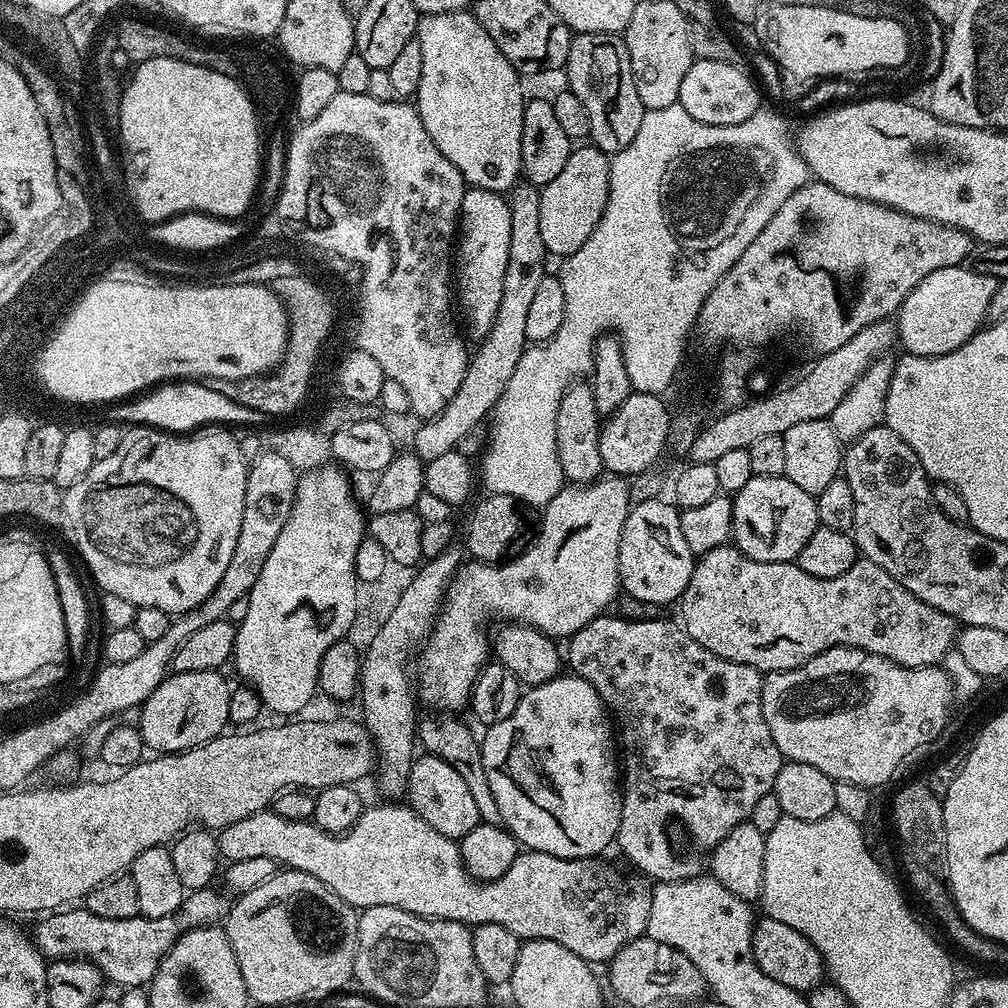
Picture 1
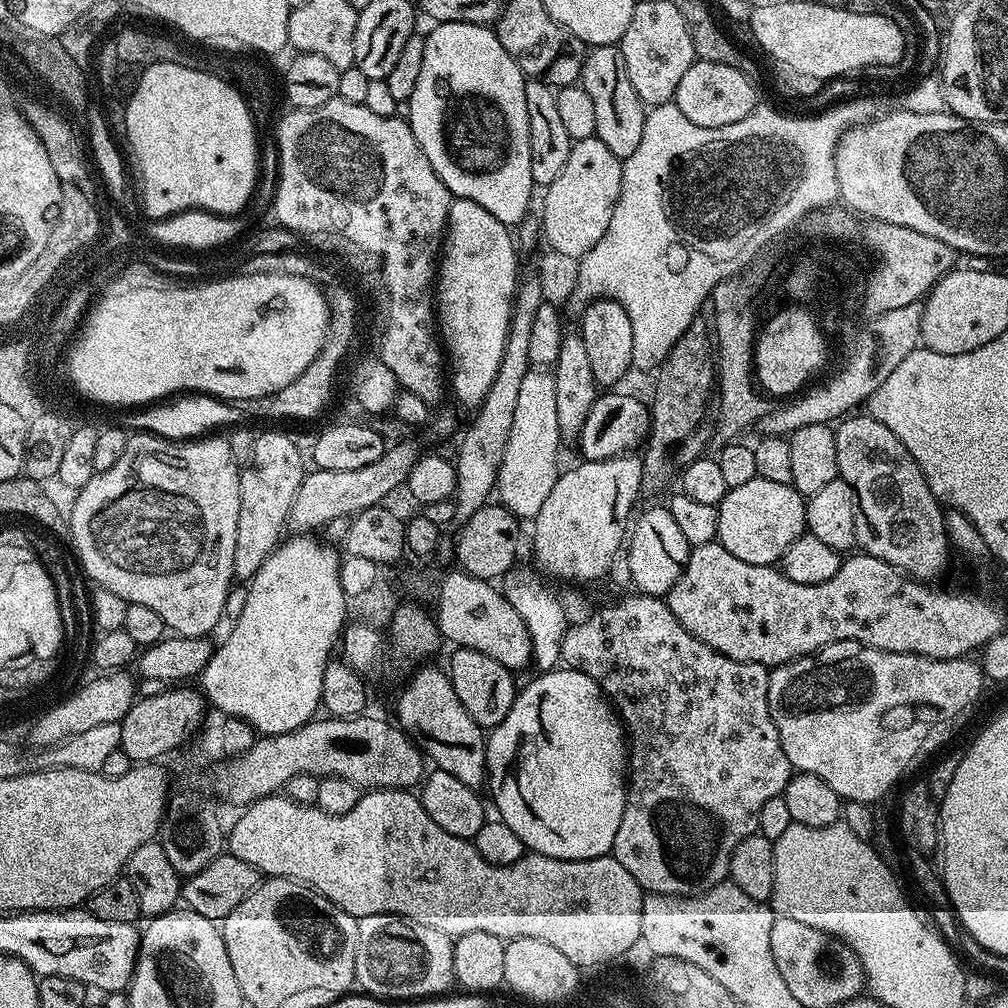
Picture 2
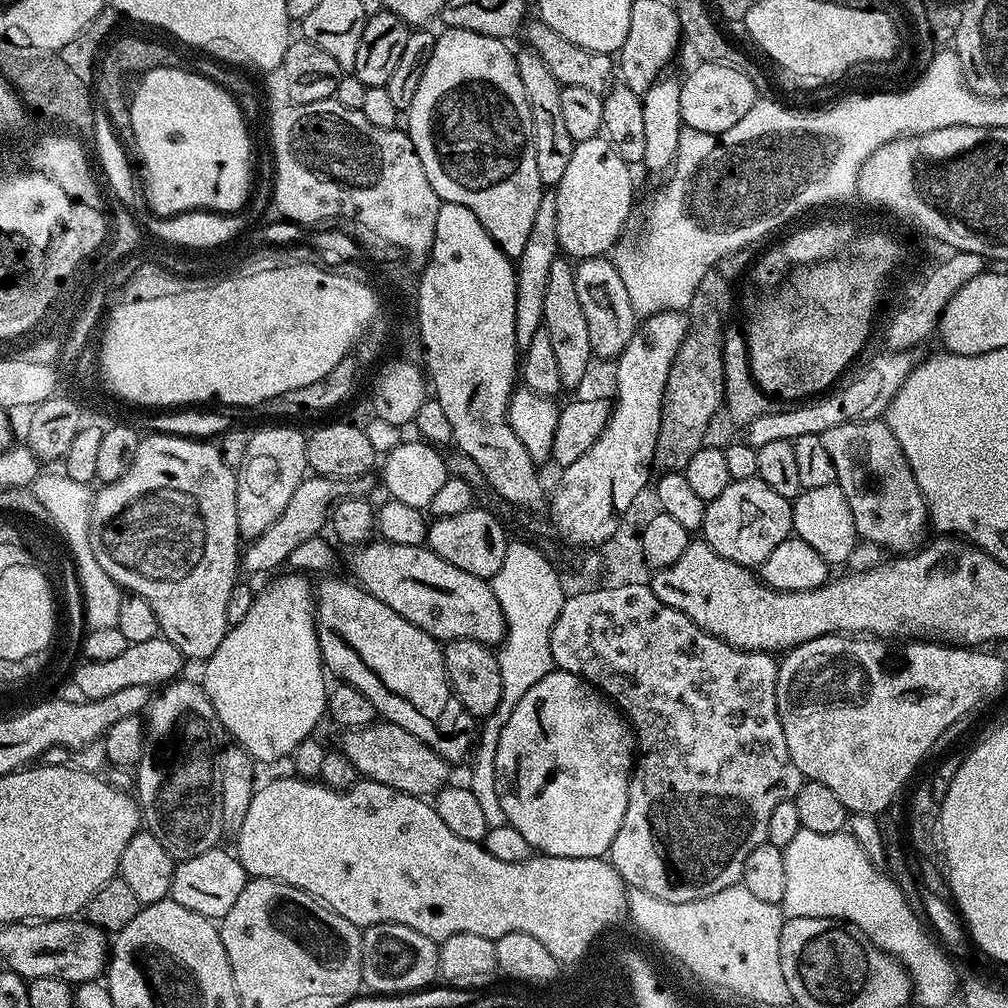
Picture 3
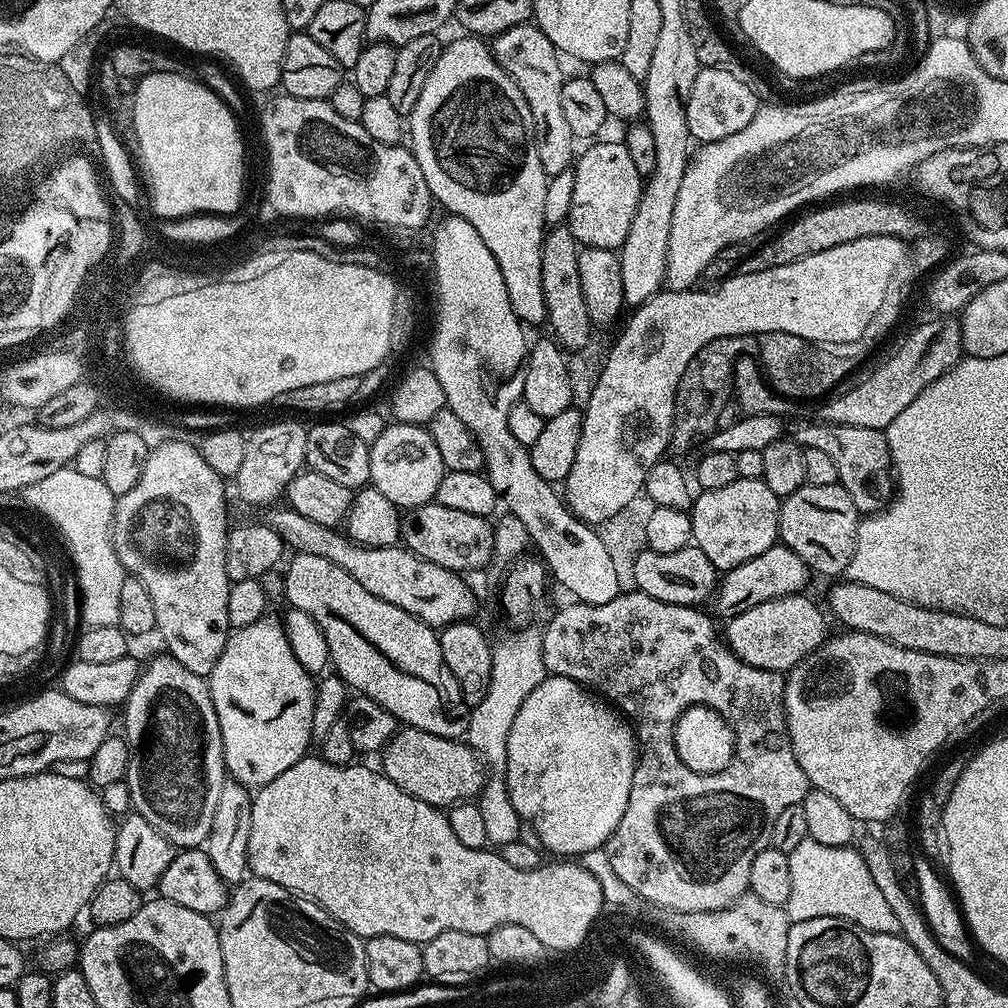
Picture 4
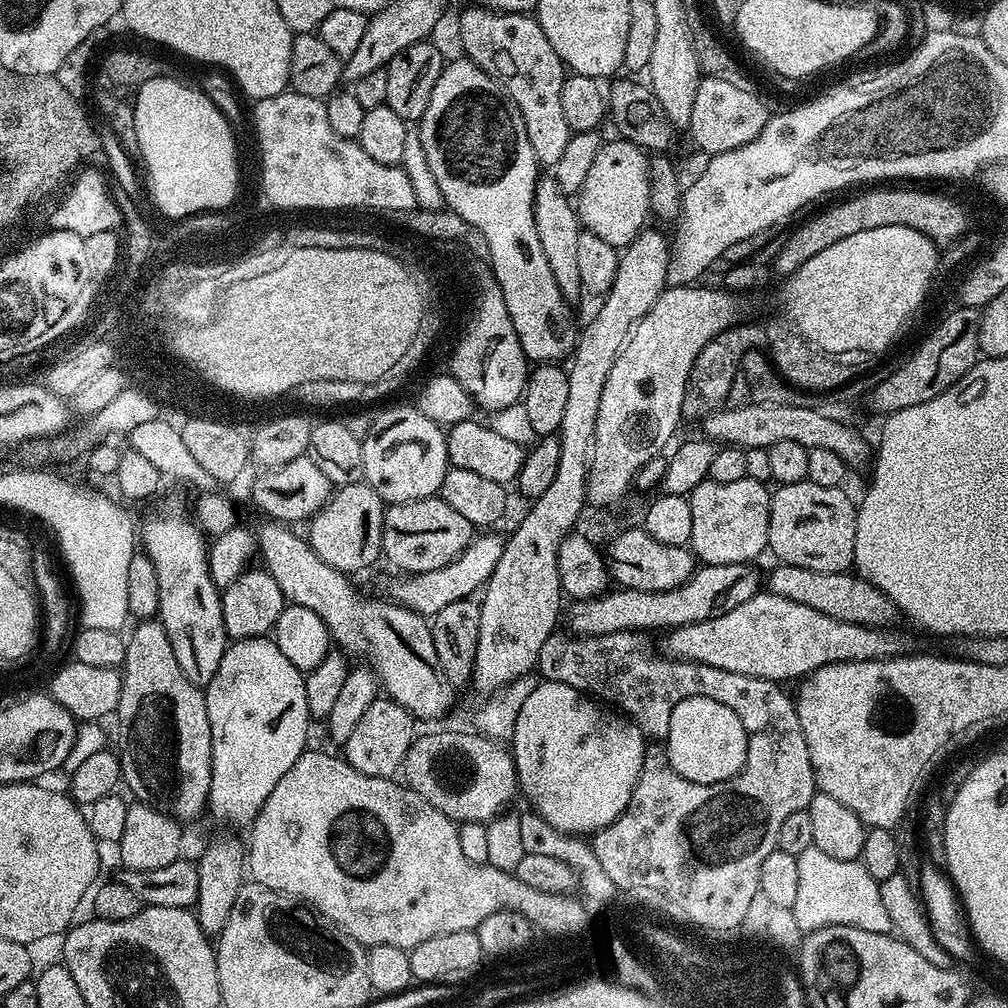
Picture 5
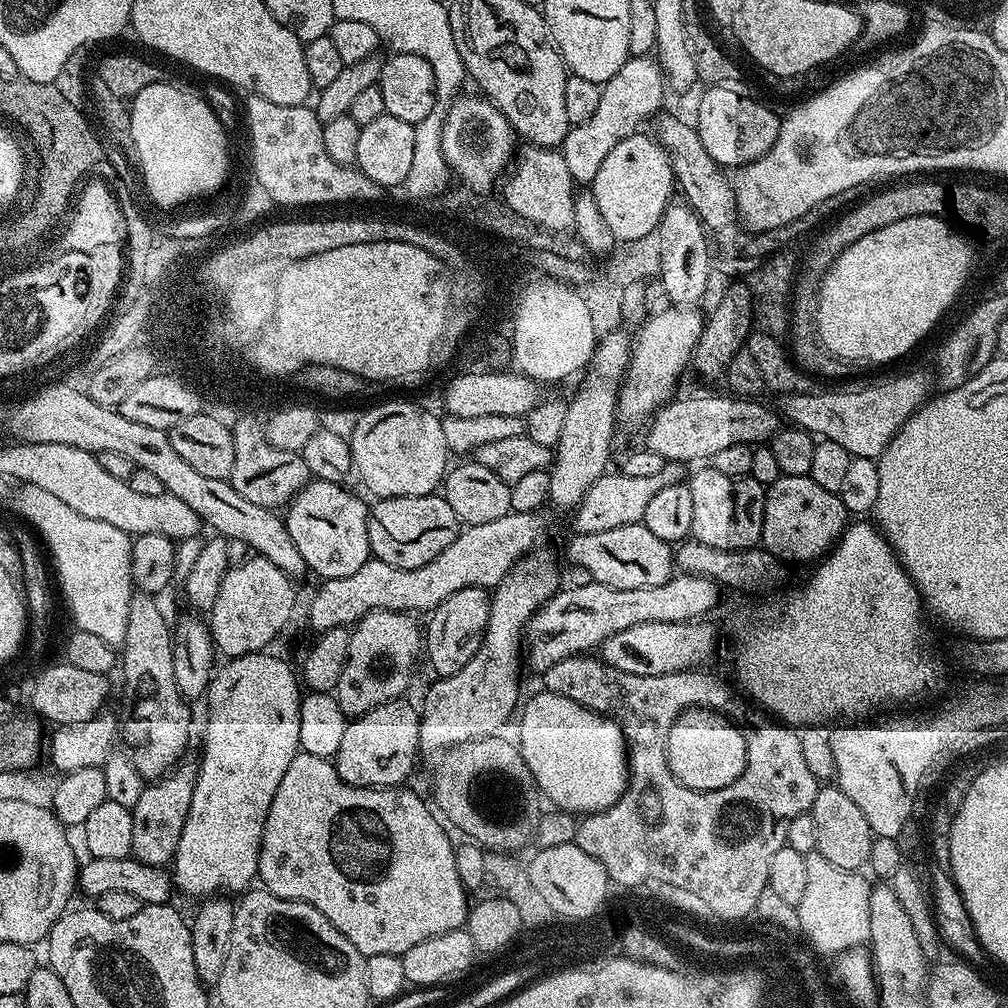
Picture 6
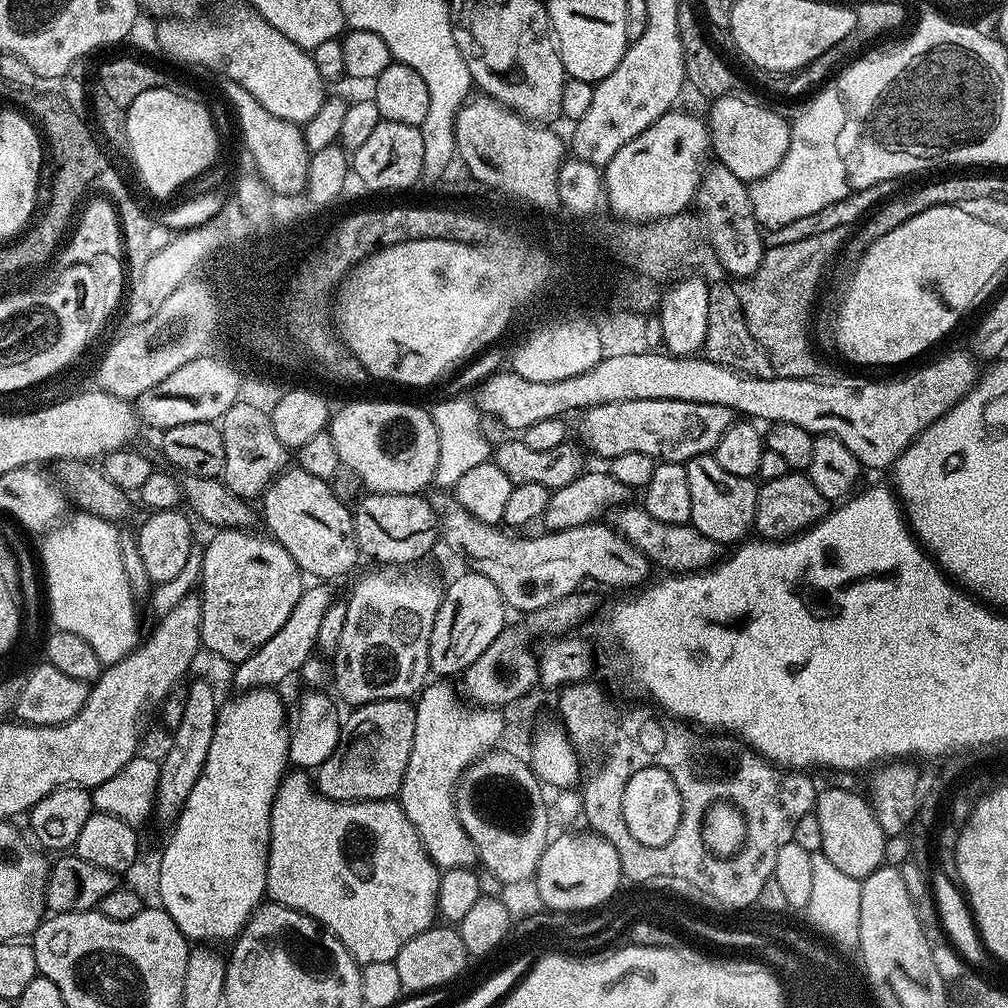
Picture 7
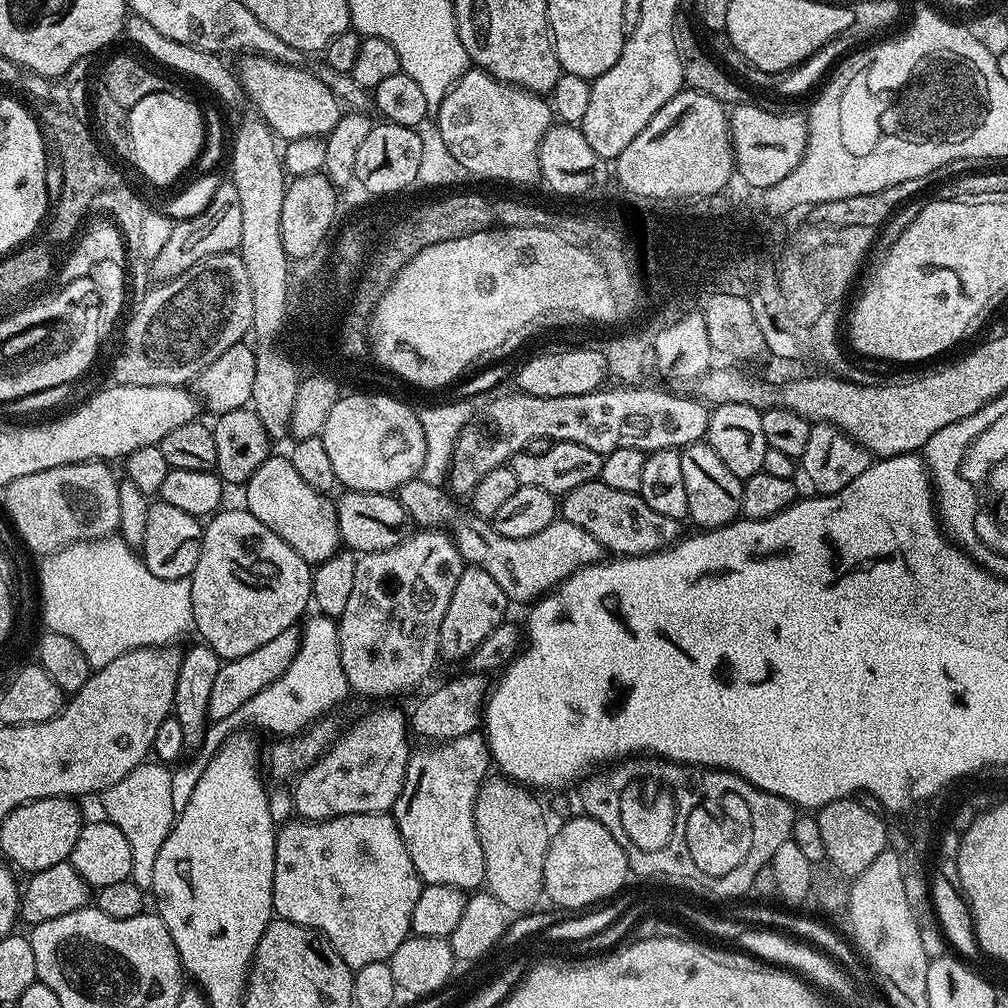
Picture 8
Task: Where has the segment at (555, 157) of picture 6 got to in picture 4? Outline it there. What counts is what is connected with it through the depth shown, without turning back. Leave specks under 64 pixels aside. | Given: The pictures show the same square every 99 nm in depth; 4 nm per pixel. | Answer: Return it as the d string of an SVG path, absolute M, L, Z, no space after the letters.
M552 226L545 231L542 242L542 296L546 298L547 327L552 327L551 339L565 353L580 352L592 340L594 325L582 298L582 278L578 278L578 254L581 245L566 226Z

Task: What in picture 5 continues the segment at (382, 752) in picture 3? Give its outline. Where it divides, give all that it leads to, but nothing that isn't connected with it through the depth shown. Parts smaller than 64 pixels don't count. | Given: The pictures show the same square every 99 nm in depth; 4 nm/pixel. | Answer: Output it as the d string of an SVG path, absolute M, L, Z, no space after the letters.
M476 730L469 731L417 735L404 759L402 780L426 798L434 810L442 810L442 814L451 820L488 824L518 796L516 764L512 761L511 751L503 743Z

